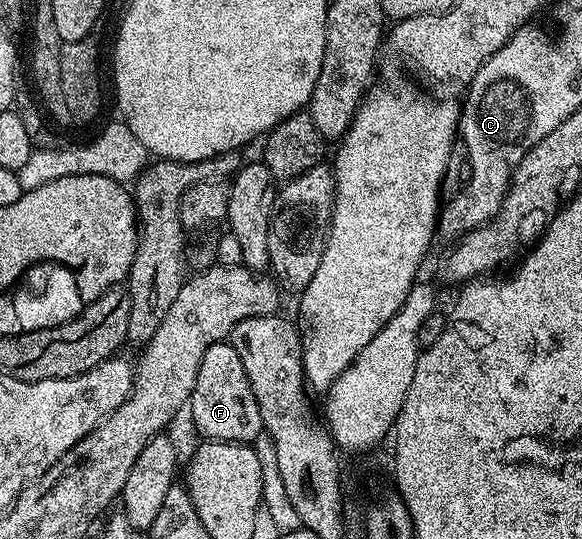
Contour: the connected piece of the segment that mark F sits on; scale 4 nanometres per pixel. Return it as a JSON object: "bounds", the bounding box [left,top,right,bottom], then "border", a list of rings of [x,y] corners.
{"bounds":[189,340,264,444],"border":[[[224,340],[217,344],[213,344],[209,348],[209,352],[205,352],[205,356],[201,356],[201,368],[197,372],[197,384],[193,388],[193,392],[189,399],[189,411],[190,410],[192,424],[203,433],[202,437],[207,440],[214,440],[216,442],[245,442],[251,444],[256,441],[254,438],[257,437],[258,434],[262,435],[264,433],[263,421],[261,420],[261,408],[257,406],[257,396],[253,394],[253,388],[247,379],[245,364],[241,364],[241,356],[237,356],[237,348],[233,348],[230,341]]]}

